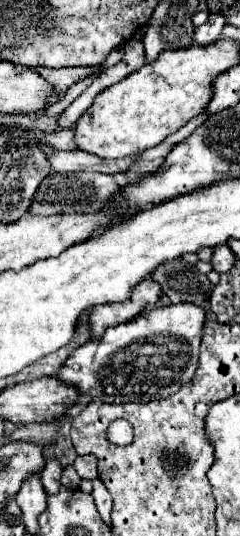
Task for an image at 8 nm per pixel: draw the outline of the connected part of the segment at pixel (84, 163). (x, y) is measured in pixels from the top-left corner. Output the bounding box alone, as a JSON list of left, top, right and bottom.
[46,148,136,174]

